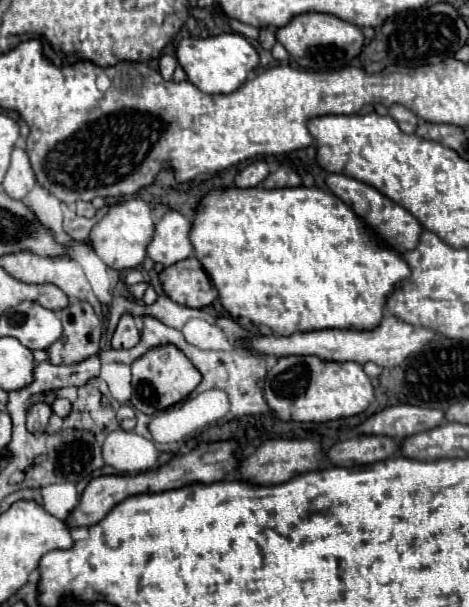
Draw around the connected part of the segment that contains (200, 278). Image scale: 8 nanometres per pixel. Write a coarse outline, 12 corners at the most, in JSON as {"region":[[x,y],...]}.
{"region":[[195,256],[159,280],[177,304],[205,308],[217,290]]}

